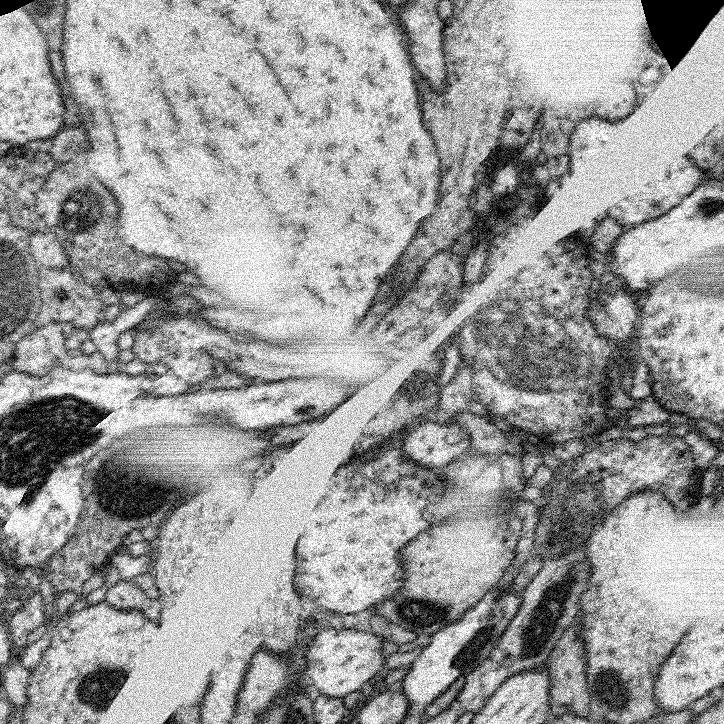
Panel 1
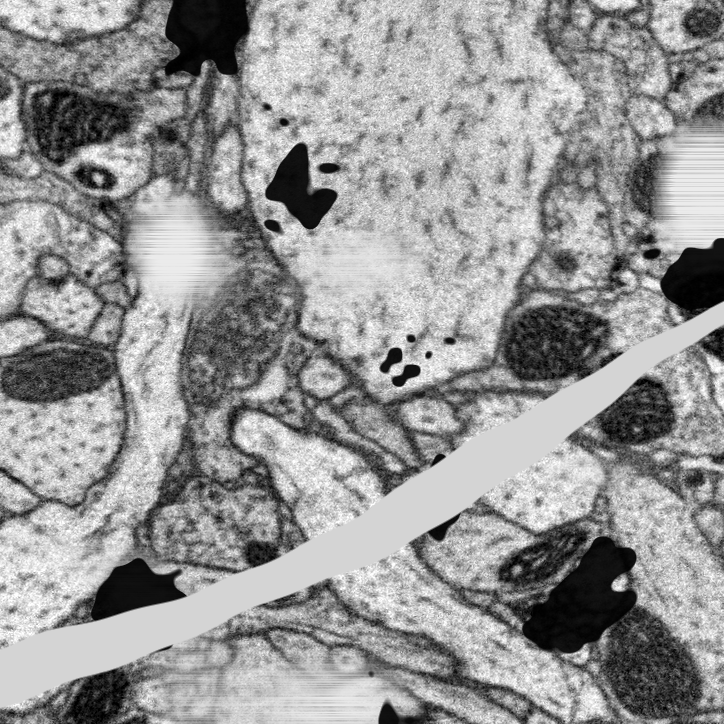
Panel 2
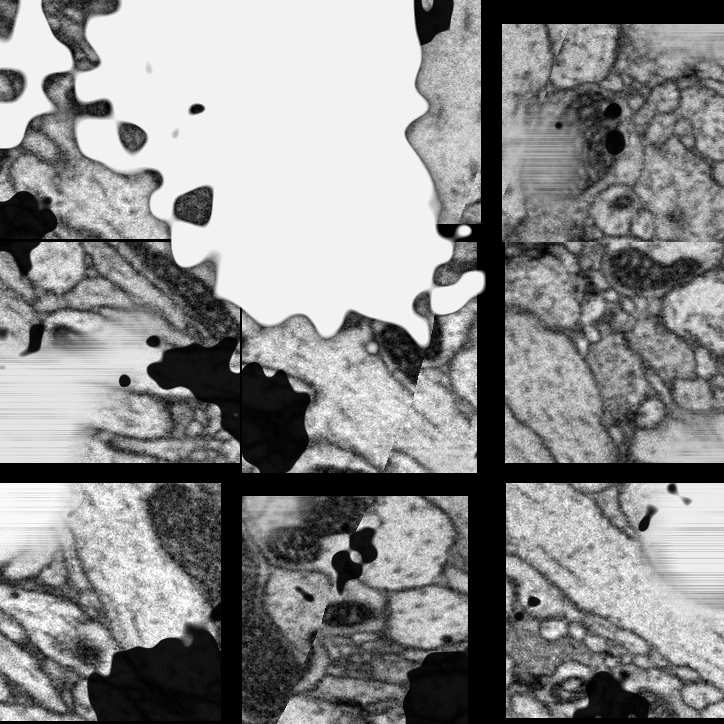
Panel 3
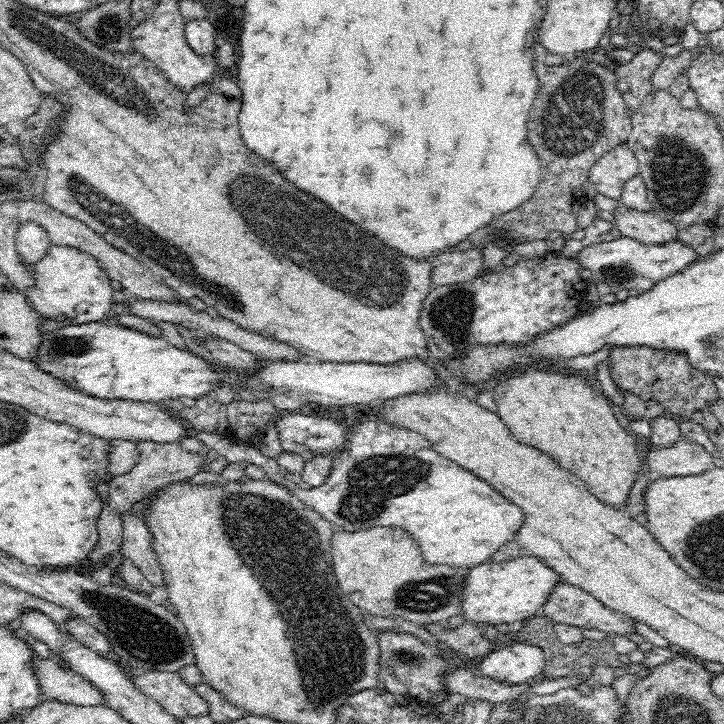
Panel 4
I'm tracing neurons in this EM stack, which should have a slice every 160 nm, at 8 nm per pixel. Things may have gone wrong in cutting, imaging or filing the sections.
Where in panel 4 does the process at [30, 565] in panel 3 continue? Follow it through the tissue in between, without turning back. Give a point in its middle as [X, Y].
[161, 464]

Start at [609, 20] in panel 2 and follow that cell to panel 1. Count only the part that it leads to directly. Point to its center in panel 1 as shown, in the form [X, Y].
[11, 182]

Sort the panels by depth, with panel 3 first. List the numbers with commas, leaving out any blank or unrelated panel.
3, 4, 1, 2

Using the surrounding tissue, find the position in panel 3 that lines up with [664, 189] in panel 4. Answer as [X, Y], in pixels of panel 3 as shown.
[665, 225]

